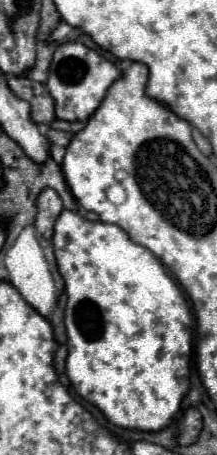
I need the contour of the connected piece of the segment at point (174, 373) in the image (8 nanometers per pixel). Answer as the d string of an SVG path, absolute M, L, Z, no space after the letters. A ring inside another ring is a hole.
M63 211L57 221L55 221L55 231L53 231L53 247L55 247L55 257L57 257L57 267L59 273L65 281L65 293L67 293L67 309L65 309L65 329L67 329L67 363L65 363L65 373L69 377L69 381L73 383L75 391L87 399L89 403L93 403L113 425L117 427L125 427L125 429L139 429L139 431L157 431L161 427L167 427L175 413L181 411L181 401L185 397L185 393L189 391L189 363L193 357L191 351L191 327L193 327L193 317L191 317L191 309L183 297L183 293L179 291L179 287L173 283L173 279L165 273L161 261L147 251L145 247L137 245L131 241L131 237L117 225L107 225L101 221L87 221L83 219L79 213L71 213L71 211Z

